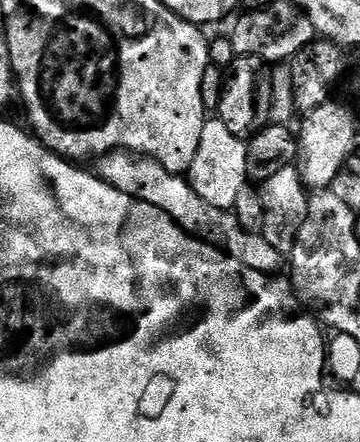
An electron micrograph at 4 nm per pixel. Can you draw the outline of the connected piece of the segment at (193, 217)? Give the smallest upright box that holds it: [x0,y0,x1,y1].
[95,151,285,275]

